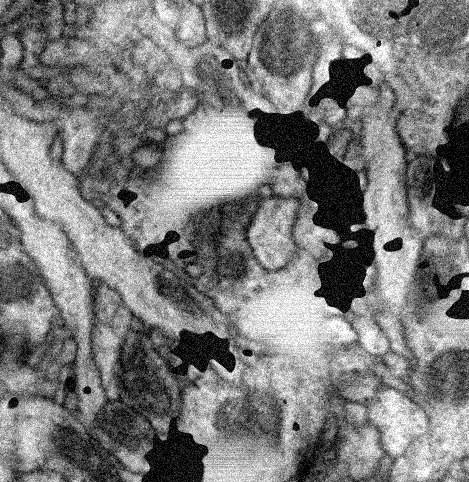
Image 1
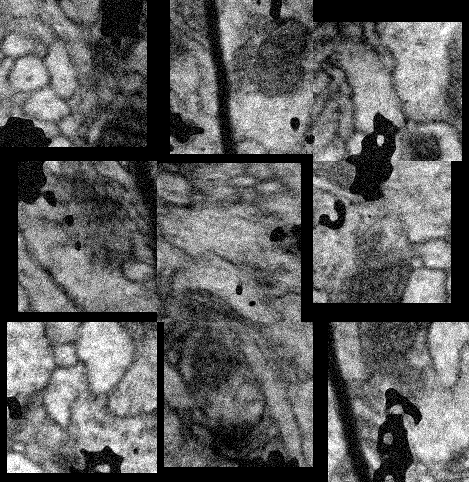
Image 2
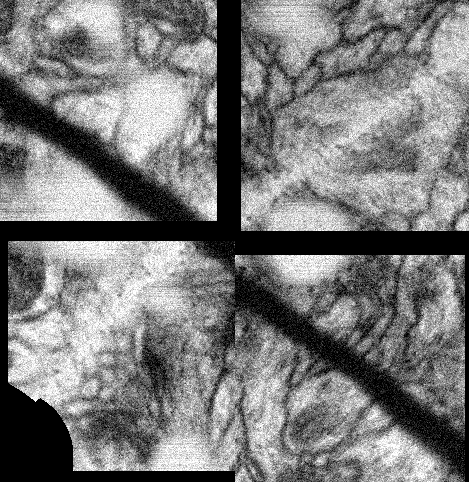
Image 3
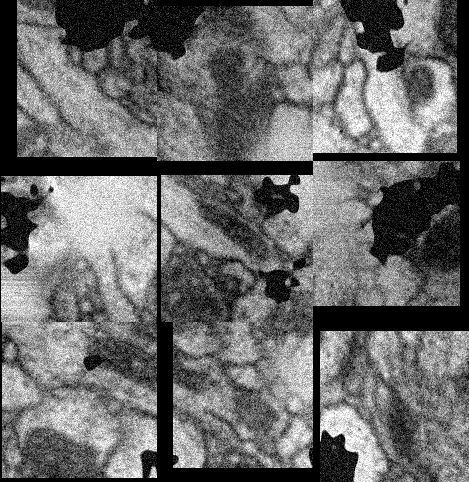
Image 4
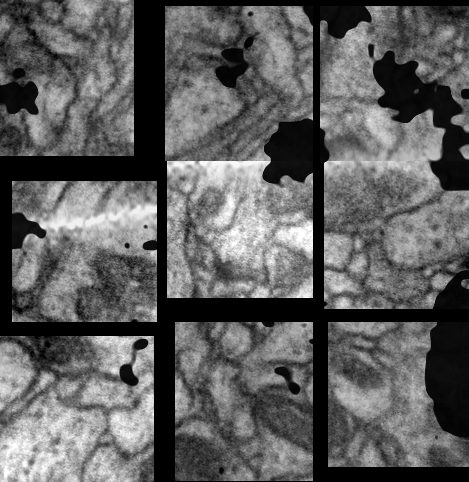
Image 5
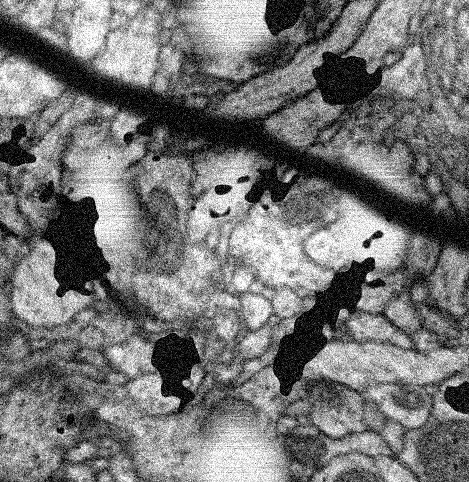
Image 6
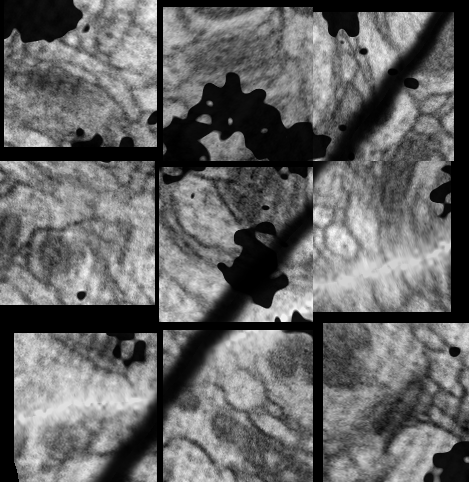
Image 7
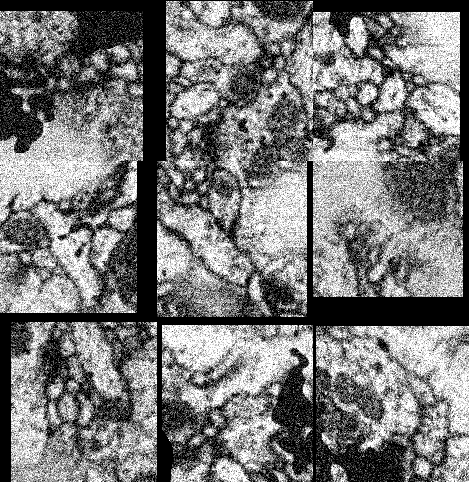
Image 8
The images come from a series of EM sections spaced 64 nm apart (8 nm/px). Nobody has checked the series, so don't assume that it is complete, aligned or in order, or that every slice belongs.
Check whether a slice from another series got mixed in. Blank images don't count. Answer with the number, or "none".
none

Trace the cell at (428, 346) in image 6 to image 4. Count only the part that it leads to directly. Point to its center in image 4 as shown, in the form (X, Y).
(347, 51)

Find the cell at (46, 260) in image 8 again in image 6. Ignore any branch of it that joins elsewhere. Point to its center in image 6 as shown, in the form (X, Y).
(288, 303)

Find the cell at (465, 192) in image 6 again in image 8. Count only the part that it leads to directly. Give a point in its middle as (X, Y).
(199, 98)

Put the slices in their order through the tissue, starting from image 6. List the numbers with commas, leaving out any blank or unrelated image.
6, 1, 4, 2, 7, 3, 5, 8

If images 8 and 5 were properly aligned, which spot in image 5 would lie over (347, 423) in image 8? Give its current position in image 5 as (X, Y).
(112, 298)

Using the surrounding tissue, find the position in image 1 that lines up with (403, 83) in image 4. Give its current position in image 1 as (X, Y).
(403, 187)

